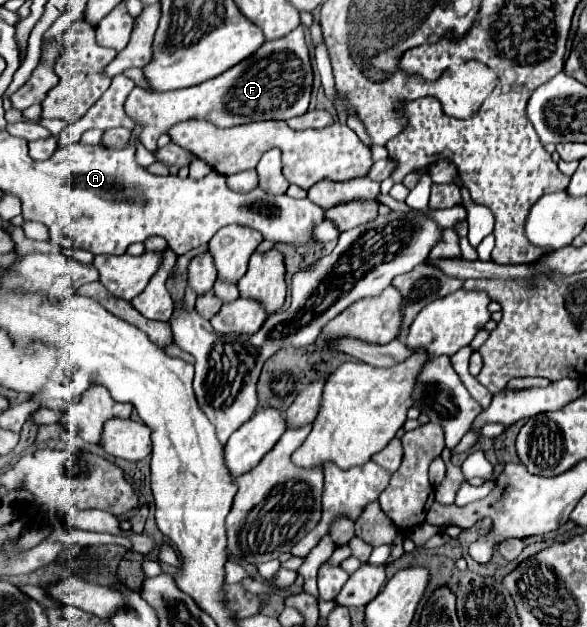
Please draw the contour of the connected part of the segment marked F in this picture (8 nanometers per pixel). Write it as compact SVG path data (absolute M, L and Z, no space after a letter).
M302 27L294 29L282 39L266 41L252 57L246 57L240 61L240 65L234 65L228 69L228 73L222 73L220 77L214 77L212 81L204 81L204 85L196 85L196 89L180 89L164 93L150 93L144 89L132 89L132 93L126 99L126 115L134 121L136 127L140 127L140 141L148 151L156 149L156 141L162 133L168 133L168 129L180 121L186 119L206 119L216 127L234 127L240 123L260 121L260 119L292 119L296 115L304 115L308 111L310 93L308 93L308 71L310 71L310 91L312 91L312 67L310 67L310 53L304 39Z

